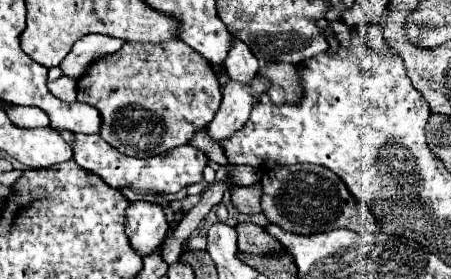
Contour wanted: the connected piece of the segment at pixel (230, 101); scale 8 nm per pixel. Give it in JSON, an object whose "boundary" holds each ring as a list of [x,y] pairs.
{"boundary":[[[260,73],[252,75],[248,83],[240,83],[230,79],[228,85],[222,87],[222,105],[216,117],[208,123],[208,131],[216,141],[230,137],[238,131],[250,117],[254,105],[266,95],[272,81]]]}

